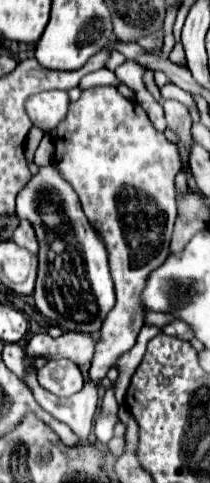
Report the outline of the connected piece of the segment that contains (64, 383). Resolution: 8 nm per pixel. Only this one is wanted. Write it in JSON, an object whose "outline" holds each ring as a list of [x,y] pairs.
{"outline":[[[51,360],[37,370],[39,384],[55,396],[73,396],[83,388],[83,374],[71,360]]]}

